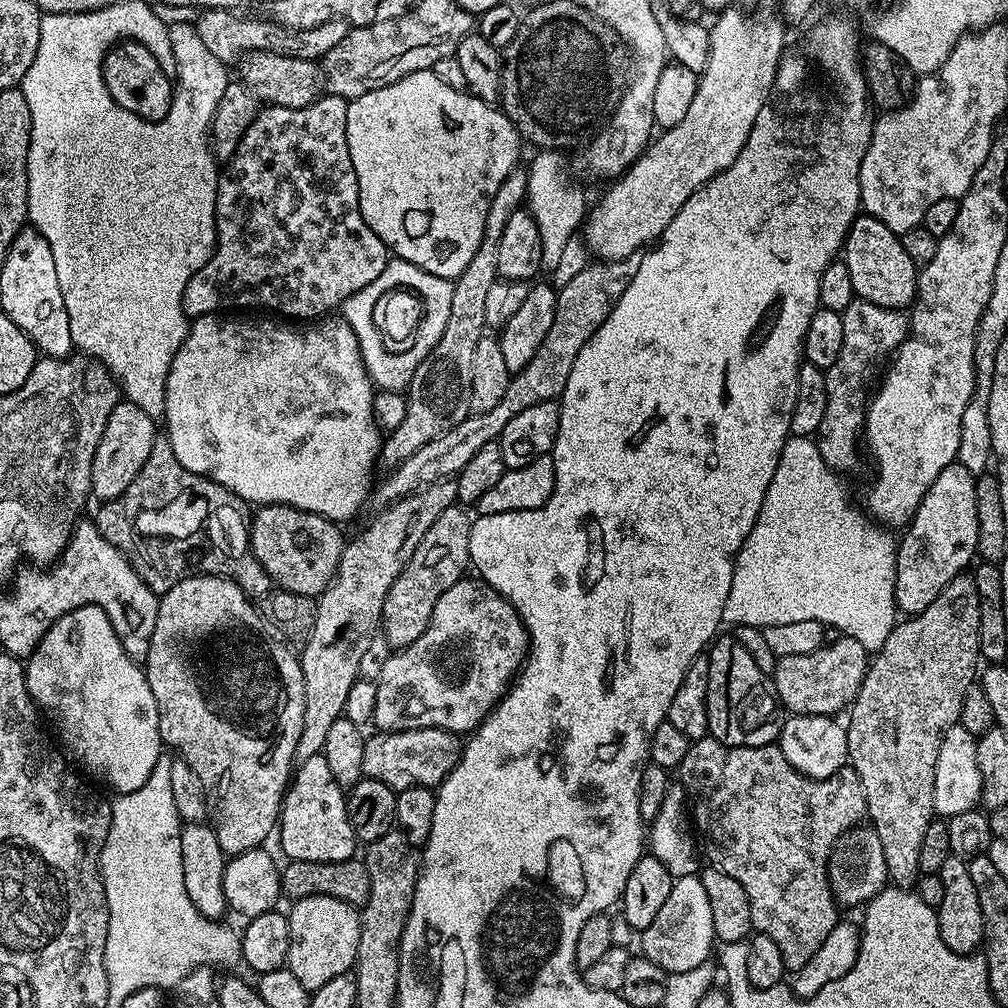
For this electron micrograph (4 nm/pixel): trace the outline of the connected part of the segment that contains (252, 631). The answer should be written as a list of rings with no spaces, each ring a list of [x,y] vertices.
[[[194,576],[178,582],[168,592],[160,596],[158,606],[158,622],[154,622],[154,634],[150,638],[150,650],[146,661],[146,671],[150,690],[154,690],[154,702],[158,702],[158,726],[160,738],[176,751],[175,755],[185,760],[190,770],[196,772],[202,790],[206,790],[208,803],[208,820],[215,830],[218,846],[222,846],[225,857],[238,856],[244,851],[261,847],[268,835],[273,835],[280,819],[280,810],[284,802],[284,794],[288,790],[290,777],[294,771],[298,734],[302,734],[302,714],[304,713],[304,679],[299,655],[291,652],[287,643],[279,639],[271,640],[264,633],[265,621],[258,611],[257,605],[240,589],[234,581],[220,576]]]

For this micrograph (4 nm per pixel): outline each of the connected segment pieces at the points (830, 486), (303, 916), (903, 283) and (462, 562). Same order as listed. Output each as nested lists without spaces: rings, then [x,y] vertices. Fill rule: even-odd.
[[[789,435],[780,451],[778,470],[774,470],[774,478],[770,478],[770,486],[766,486],[762,510],[758,510],[758,518],[736,555],[730,594],[724,607],[725,625],[763,629],[790,622],[820,622],[825,629],[837,628],[835,631],[839,635],[862,642],[869,654],[880,651],[898,623],[897,541],[891,540],[883,527],[874,526],[863,511],[860,513],[852,505],[840,480],[822,458],[815,439]]]
[[[311,896],[310,898],[302,898],[295,901],[291,905],[292,909],[287,909],[286,915],[288,918],[288,925],[290,926],[290,950],[288,951],[287,967],[294,974],[294,978],[298,978],[298,982],[302,982],[302,986],[308,989],[309,993],[317,992],[322,986],[326,986],[326,982],[330,982],[330,978],[338,978],[339,976],[351,973],[353,971],[356,955],[358,954],[358,942],[360,941],[360,914],[353,905],[342,902],[338,898],[330,898],[329,896]]]
[[[867,214],[857,215],[856,221],[848,231],[848,237],[844,240],[842,259],[846,270],[850,270],[850,282],[854,285],[857,297],[866,302],[874,302],[874,306],[886,306],[887,308],[907,309],[912,301],[916,299],[916,277],[918,266],[910,262],[906,250],[902,250],[902,242],[897,233],[891,232],[878,218]]]
[[[453,506],[442,510],[442,515],[436,519],[434,526],[426,530],[426,538],[418,542],[410,562],[398,574],[394,586],[386,594],[384,603],[384,618],[382,621],[382,635],[388,641],[392,650],[403,650],[418,642],[422,638],[422,630],[430,622],[430,614],[434,614],[434,606],[450,586],[465,579],[469,571],[470,561],[470,530],[472,520],[460,506]]]

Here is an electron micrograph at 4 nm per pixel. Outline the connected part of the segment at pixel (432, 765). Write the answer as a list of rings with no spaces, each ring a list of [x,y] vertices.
[[[407,728],[401,732],[377,731],[375,735],[369,735],[364,741],[364,749],[362,750],[364,776],[370,780],[386,782],[386,786],[397,790],[410,786],[435,789],[448,777],[450,770],[454,770],[454,766],[460,760],[461,737],[457,733],[447,732],[445,728]]]

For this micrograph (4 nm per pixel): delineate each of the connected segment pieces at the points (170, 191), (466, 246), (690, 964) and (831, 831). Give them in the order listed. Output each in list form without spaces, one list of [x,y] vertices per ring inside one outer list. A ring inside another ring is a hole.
[[[100,8],[89,12],[49,12],[41,15],[38,54],[34,54],[34,62],[30,70],[26,70],[22,81],[22,91],[32,115],[32,137],[28,151],[28,220],[31,227],[40,232],[46,242],[50,242],[50,254],[54,254],[54,271],[58,273],[58,286],[62,286],[62,302],[70,318],[73,349],[95,363],[104,365],[119,384],[123,399],[134,406],[142,406],[142,410],[146,410],[146,414],[153,418],[163,417],[170,362],[174,362],[174,354],[178,354],[180,344],[188,333],[190,318],[184,313],[186,282],[190,282],[193,274],[209,261],[216,248],[216,202],[220,170],[212,153],[211,127],[214,110],[230,82],[227,65],[207,49],[191,21],[172,22],[169,25],[169,36],[176,74],[170,110],[160,120],[144,120],[114,102],[104,81],[104,57],[100,55]]]
[[[429,70],[406,74],[406,78],[394,82],[390,86],[370,90],[366,94],[348,101],[346,142],[350,146],[350,162],[354,162],[354,174],[358,178],[358,198],[362,218],[366,218],[370,230],[374,230],[374,234],[378,234],[378,238],[382,238],[382,242],[393,257],[410,262],[443,280],[453,282],[457,280],[462,274],[462,270],[466,270],[470,258],[474,258],[474,254],[478,251],[478,242],[482,242],[486,214],[490,214],[490,202],[494,202],[494,194],[498,194],[498,186],[502,186],[502,182],[506,182],[508,175],[521,163],[522,137],[516,131],[516,125],[513,124],[512,119],[496,104],[488,104],[469,91],[454,90],[450,86],[444,85],[441,80],[434,78],[434,74]]]
[[[699,875],[678,876],[673,879],[670,894],[662,910],[658,910],[654,922],[650,922],[650,926],[639,933],[638,947],[647,960],[654,962],[666,974],[671,974],[694,970],[694,966],[707,963],[717,940],[709,896]]]
[[[709,734],[689,743],[678,775],[678,783],[690,805],[690,816],[698,836],[700,831],[699,839],[706,860],[708,855],[707,863],[713,868],[721,868],[730,874],[730,878],[738,878],[752,907],[750,918],[753,929],[778,945],[785,969],[796,973],[810,962],[826,934],[830,934],[838,922],[838,905],[828,884],[828,860],[832,857],[836,841],[865,819],[868,807],[858,774],[852,767],[845,766],[830,778],[815,780],[794,770],[776,744],[728,748]]]

